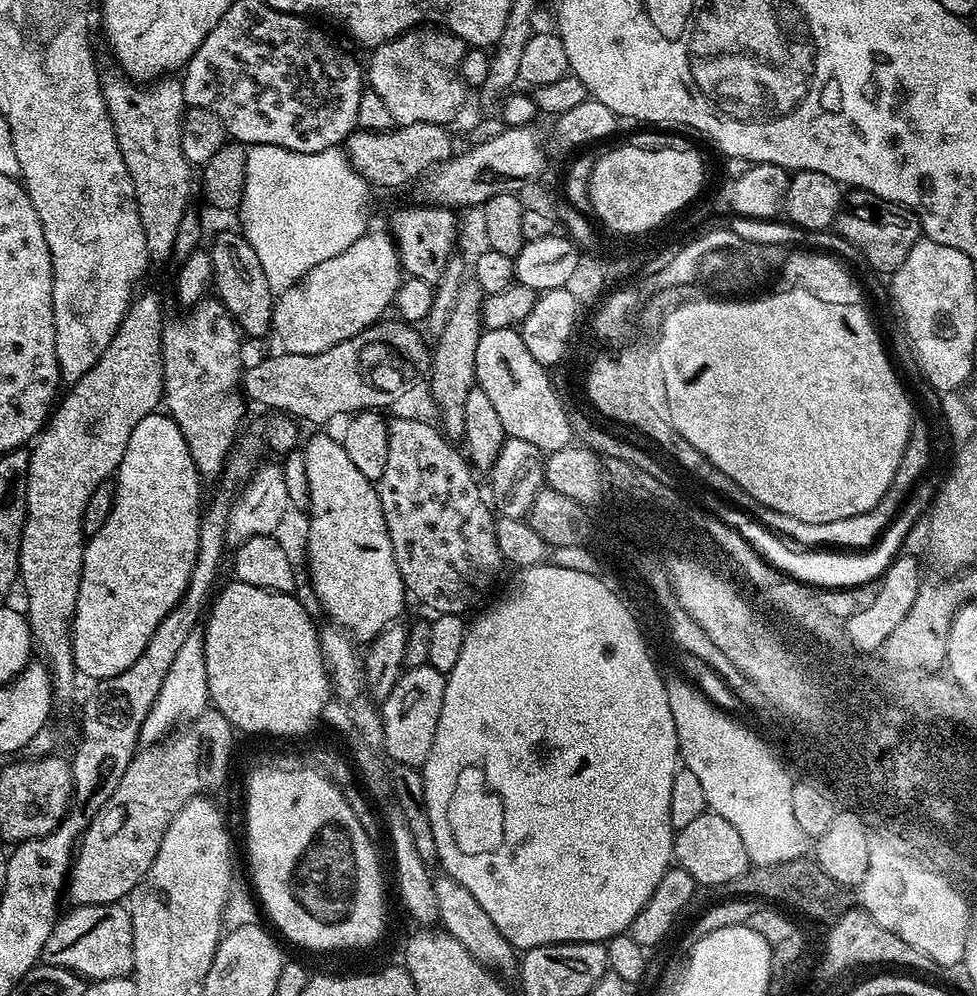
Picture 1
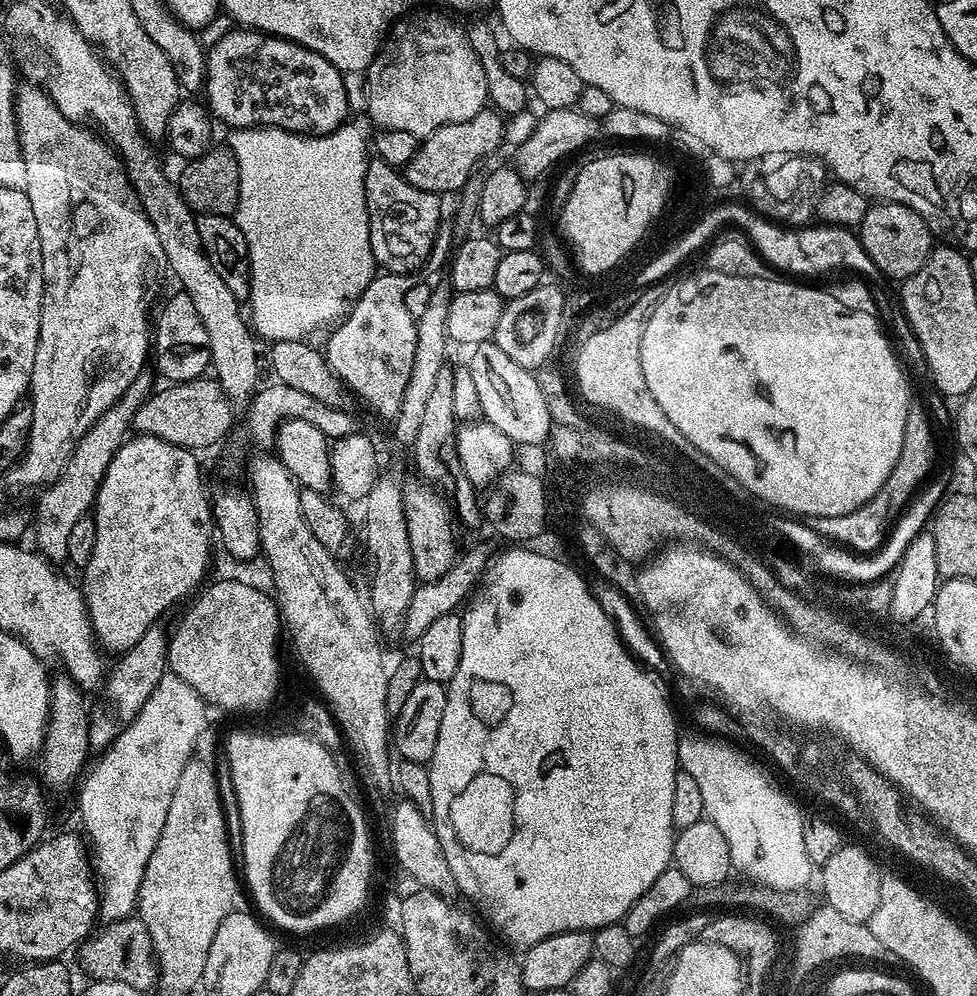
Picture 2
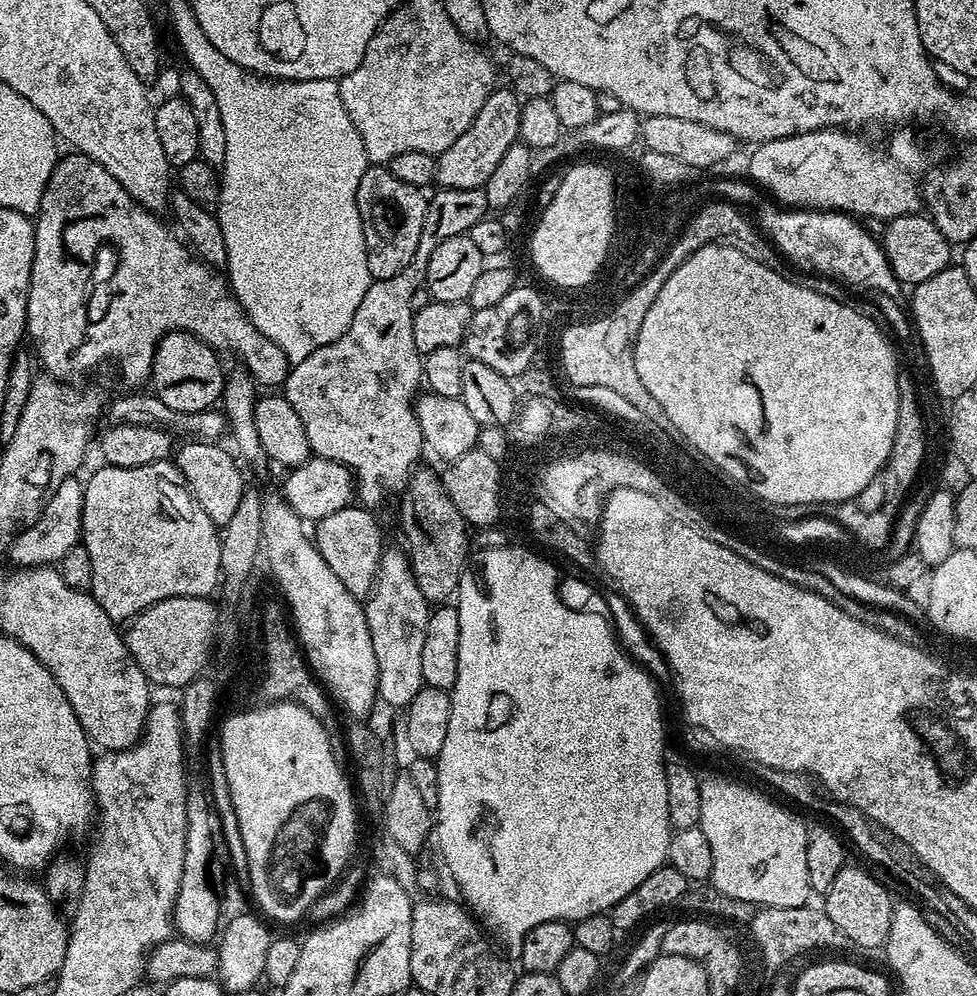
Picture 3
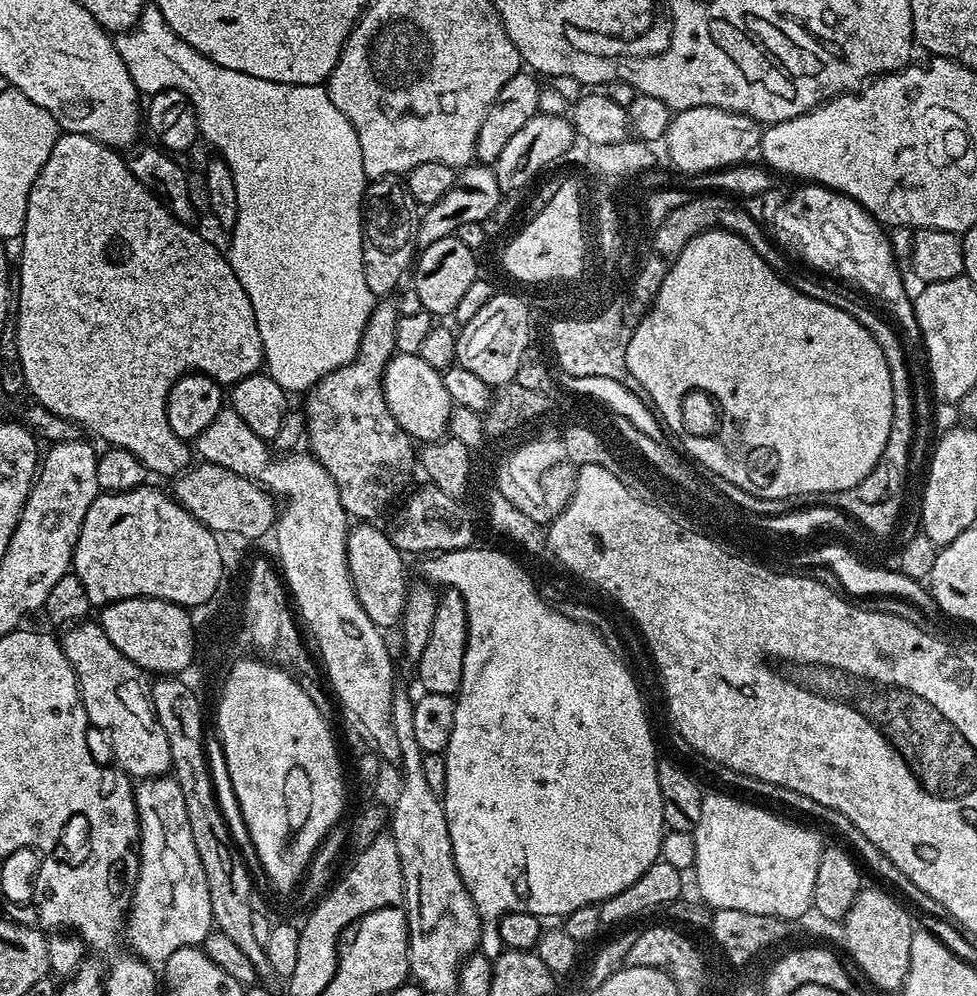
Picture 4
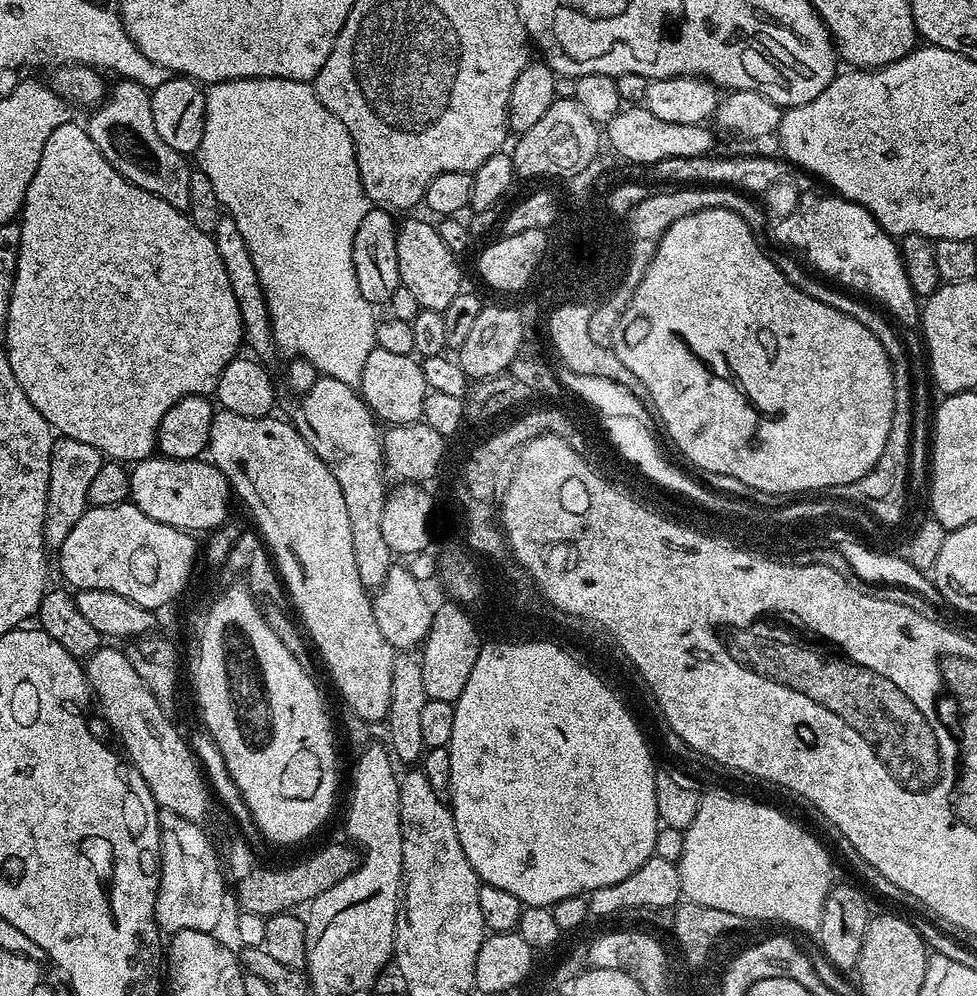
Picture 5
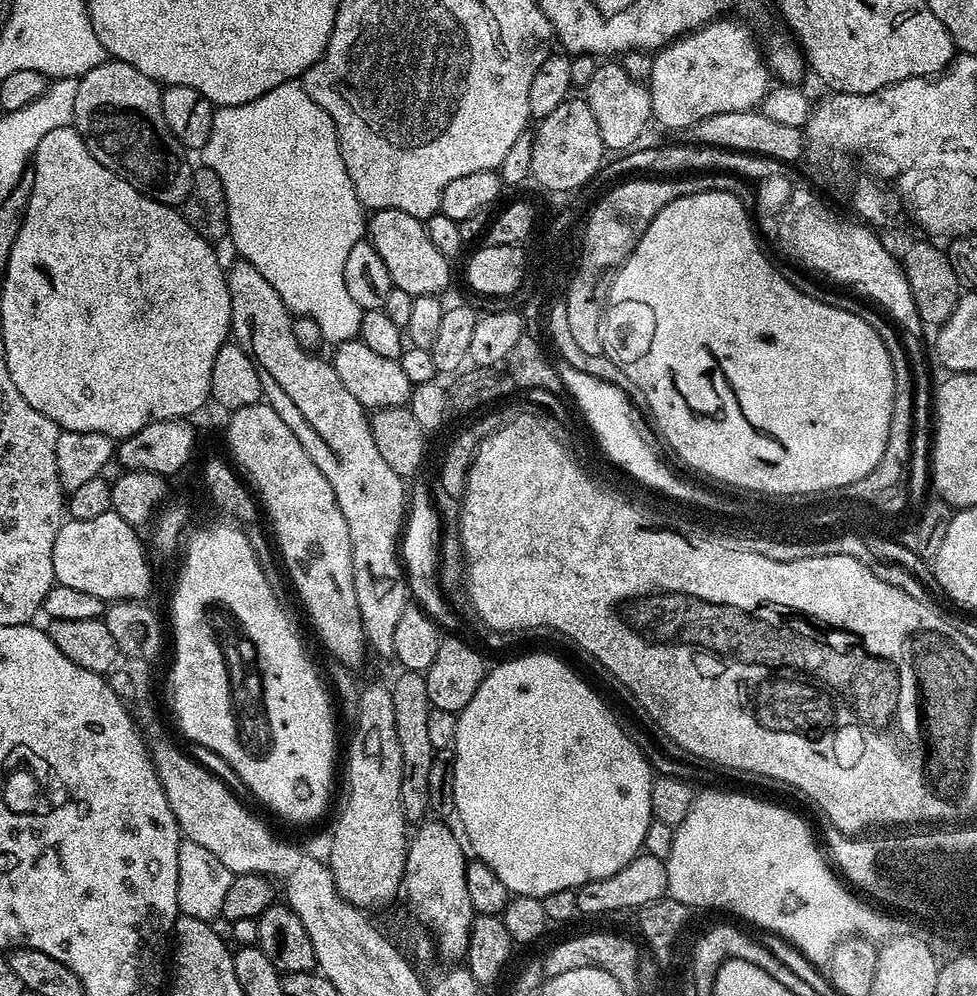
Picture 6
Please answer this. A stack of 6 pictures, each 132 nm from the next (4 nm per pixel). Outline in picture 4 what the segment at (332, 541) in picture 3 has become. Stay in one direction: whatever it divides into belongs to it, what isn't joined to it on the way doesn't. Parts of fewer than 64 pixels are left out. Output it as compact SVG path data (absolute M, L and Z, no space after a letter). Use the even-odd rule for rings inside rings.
M360 522L349 527L346 542L346 562L350 570L350 578L354 582L354 594L370 617L381 630L395 629L404 619L404 603L410 577L404 573L405 557L396 548L391 535L387 531L375 528L372 522Z

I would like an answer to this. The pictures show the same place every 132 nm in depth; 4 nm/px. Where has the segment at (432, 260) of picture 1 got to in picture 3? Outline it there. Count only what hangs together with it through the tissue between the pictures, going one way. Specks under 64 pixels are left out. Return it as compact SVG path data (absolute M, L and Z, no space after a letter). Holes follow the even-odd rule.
M369 165L358 184L356 209L366 242L366 262L373 280L394 278L414 258L422 238L428 200L421 189L394 177L385 165Z

